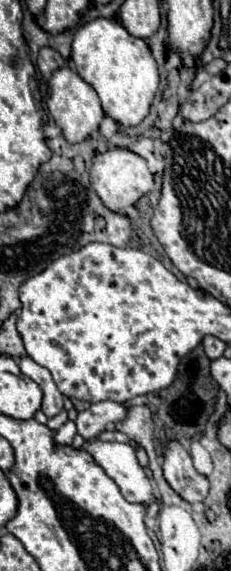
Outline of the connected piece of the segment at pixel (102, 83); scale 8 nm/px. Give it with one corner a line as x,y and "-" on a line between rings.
97,17
75,31
71,61
73,69
97,91
105,115
123,127
139,125
147,117
159,89
159,73
145,39
129,35
117,19

